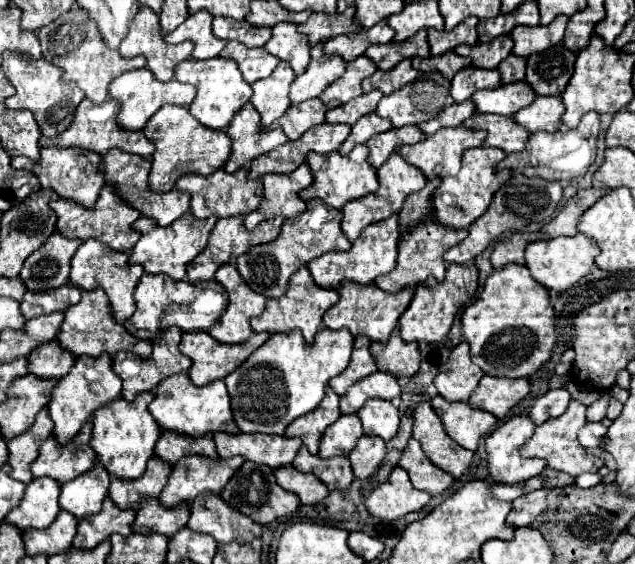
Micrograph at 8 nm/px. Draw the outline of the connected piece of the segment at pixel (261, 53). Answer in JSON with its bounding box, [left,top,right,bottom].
[221,42,279,84]

